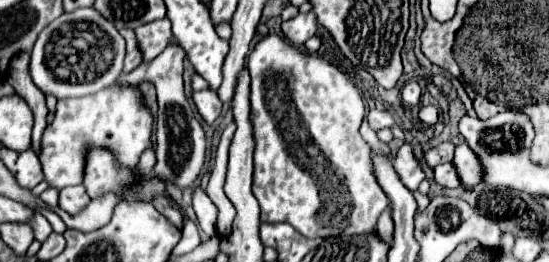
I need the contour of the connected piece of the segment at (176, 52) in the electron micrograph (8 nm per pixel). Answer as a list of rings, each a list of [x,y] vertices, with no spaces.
[[[174,40],[168,42],[164,52],[156,56],[148,64],[140,64],[134,72],[122,74],[118,82],[138,86],[142,80],[148,80],[156,86],[158,112],[156,120],[156,166],[154,172],[164,178],[166,182],[174,182],[180,188],[192,186],[192,182],[198,178],[202,164],[204,164],[204,152],[206,152],[206,138],[200,122],[196,120],[186,94],[184,94],[184,80],[182,80],[182,62],[184,62],[184,48],[176,44]]]

